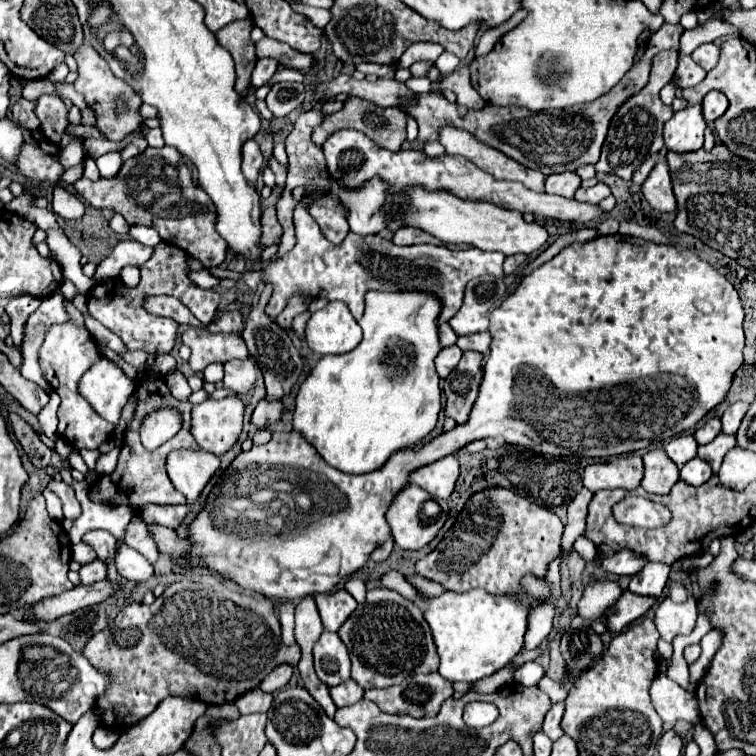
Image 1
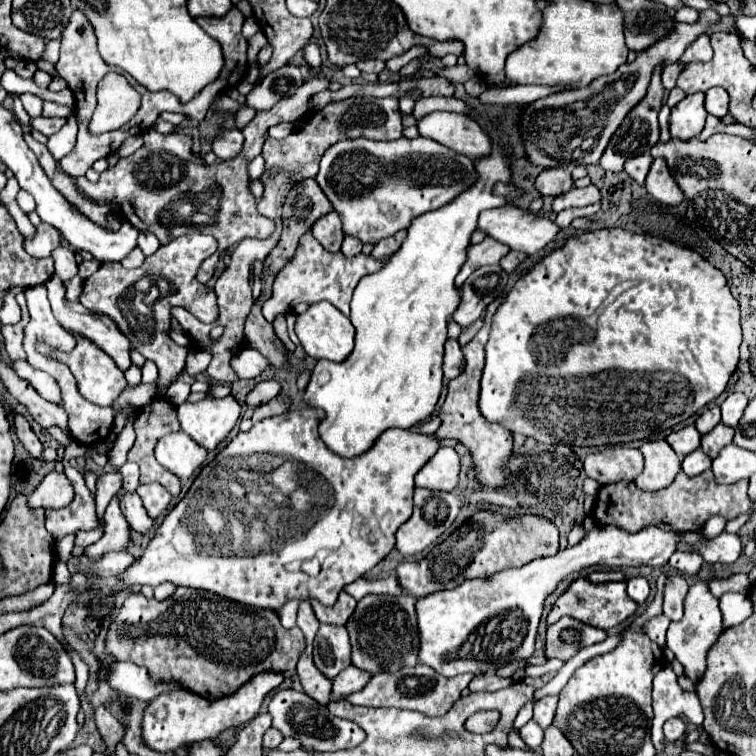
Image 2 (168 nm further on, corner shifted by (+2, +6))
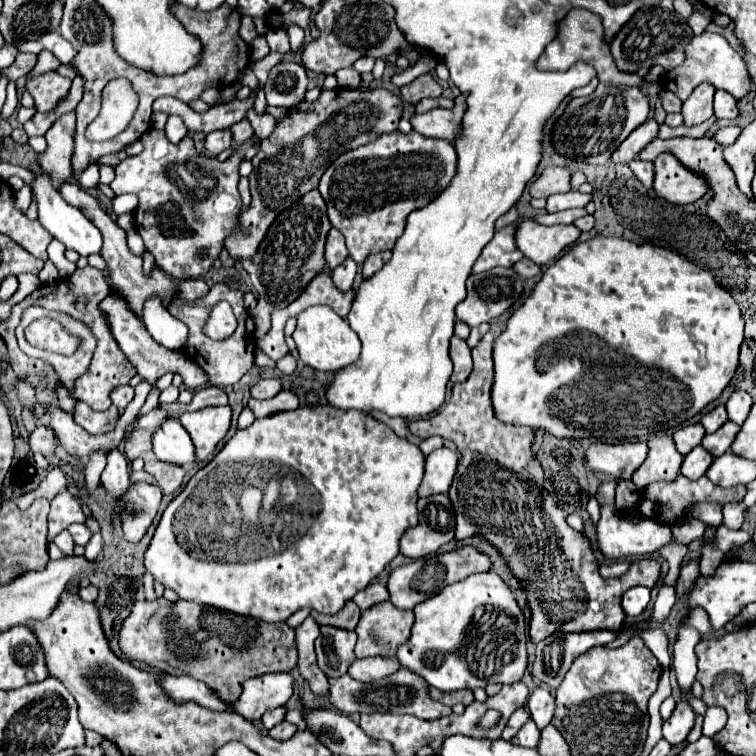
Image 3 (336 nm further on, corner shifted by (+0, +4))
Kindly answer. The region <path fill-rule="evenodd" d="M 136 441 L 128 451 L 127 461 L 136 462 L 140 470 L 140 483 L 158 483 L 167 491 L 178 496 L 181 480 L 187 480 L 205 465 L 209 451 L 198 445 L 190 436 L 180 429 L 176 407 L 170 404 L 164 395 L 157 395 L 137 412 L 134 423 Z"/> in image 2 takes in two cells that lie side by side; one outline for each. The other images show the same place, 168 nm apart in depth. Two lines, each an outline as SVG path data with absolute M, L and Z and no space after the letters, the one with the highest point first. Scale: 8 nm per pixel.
M164 395L155 396L148 405L145 405L145 407L141 407L141 409L138 410L137 419L134 423L134 430L136 432L136 441L134 442L132 449L128 451L127 461L136 462L137 465L139 465L140 483L158 483L163 485L173 497L178 496L181 493L180 478L168 471L168 469L165 469L165 467L162 467L154 456L154 449L160 440L160 437L164 437L168 435L168 433L181 431L180 423L177 419L176 407L173 406L173 404L170 404L170 401L168 401Z
M182 430L160 437L154 449L158 463L180 480L196 475L205 465L208 453Z

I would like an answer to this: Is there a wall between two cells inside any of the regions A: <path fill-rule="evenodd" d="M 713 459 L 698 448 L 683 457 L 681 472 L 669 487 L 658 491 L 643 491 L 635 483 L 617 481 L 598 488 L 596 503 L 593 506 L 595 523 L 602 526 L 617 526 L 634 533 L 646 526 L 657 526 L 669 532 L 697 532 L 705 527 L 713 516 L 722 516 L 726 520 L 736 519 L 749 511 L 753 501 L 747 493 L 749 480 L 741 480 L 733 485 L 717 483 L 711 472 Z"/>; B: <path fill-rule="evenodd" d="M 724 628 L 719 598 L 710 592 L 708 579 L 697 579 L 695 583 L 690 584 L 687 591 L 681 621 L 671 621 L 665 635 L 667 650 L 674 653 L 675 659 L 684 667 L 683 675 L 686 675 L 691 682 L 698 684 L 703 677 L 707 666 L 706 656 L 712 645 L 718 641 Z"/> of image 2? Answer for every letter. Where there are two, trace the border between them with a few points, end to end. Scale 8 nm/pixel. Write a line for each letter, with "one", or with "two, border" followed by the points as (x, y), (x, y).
A: two, border (710, 470), (703, 470), (694, 476), (681, 472)
B: one

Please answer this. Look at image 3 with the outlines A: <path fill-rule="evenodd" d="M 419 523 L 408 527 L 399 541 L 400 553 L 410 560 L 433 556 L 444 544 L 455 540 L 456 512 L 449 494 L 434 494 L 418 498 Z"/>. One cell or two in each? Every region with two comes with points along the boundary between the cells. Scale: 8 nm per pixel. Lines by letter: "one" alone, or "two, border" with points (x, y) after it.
A: one

